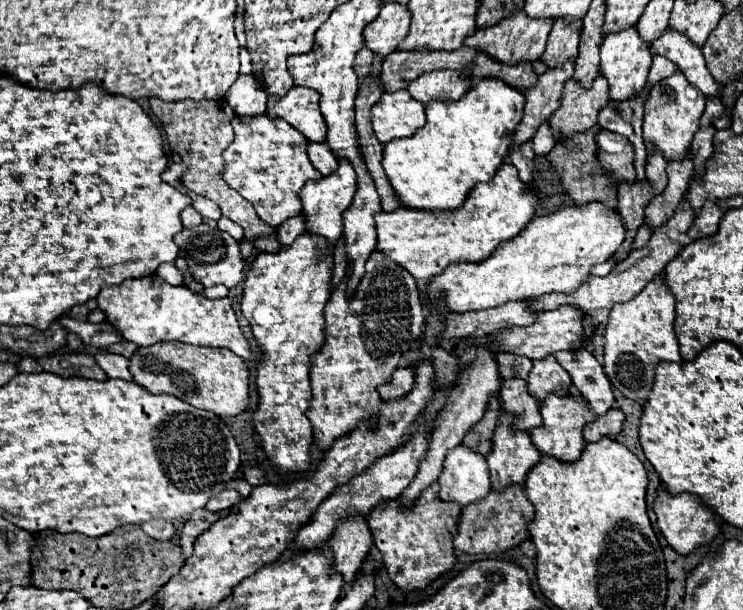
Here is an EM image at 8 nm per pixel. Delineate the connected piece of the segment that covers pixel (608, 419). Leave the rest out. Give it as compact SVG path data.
M609 409L605 415L587 423L587 427L583 429L585 441L597 441L597 437L601 437L601 435L615 437L623 427L623 419L625 419L625 415L621 409Z

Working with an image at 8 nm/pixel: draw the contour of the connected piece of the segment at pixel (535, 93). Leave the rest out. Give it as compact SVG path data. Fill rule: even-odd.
M565 61L561 69L547 69L539 77L537 85L525 93L527 103L525 103L523 119L515 129L515 137L513 137L515 145L531 139L539 129L539 125L553 115L553 111L561 103L563 83L573 77L573 71L575 71L575 61Z

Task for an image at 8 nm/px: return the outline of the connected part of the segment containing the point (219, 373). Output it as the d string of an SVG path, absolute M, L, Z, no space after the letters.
M165 341L151 347L139 347L129 361L129 371L133 379L151 393L175 395L223 419L239 415L249 403L249 369L245 361L229 349Z

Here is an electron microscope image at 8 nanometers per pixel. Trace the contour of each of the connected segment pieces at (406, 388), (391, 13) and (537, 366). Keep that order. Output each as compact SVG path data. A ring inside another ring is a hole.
M397 367L393 371L393 377L389 383L379 385L379 395L383 399L391 399L391 397L403 397L405 393L411 391L413 385L413 371L409 367Z
M393 1L385 3L377 19L373 19L363 31L365 47L369 47L373 53L381 57L387 57L409 33L409 23L411 13L407 5L397 5Z
M547 355L545 359L533 361L533 369L527 377L527 385L529 385L529 391L533 393L533 397L543 401L549 393L567 395L569 387L571 387L571 377L557 363L557 359L553 355Z

